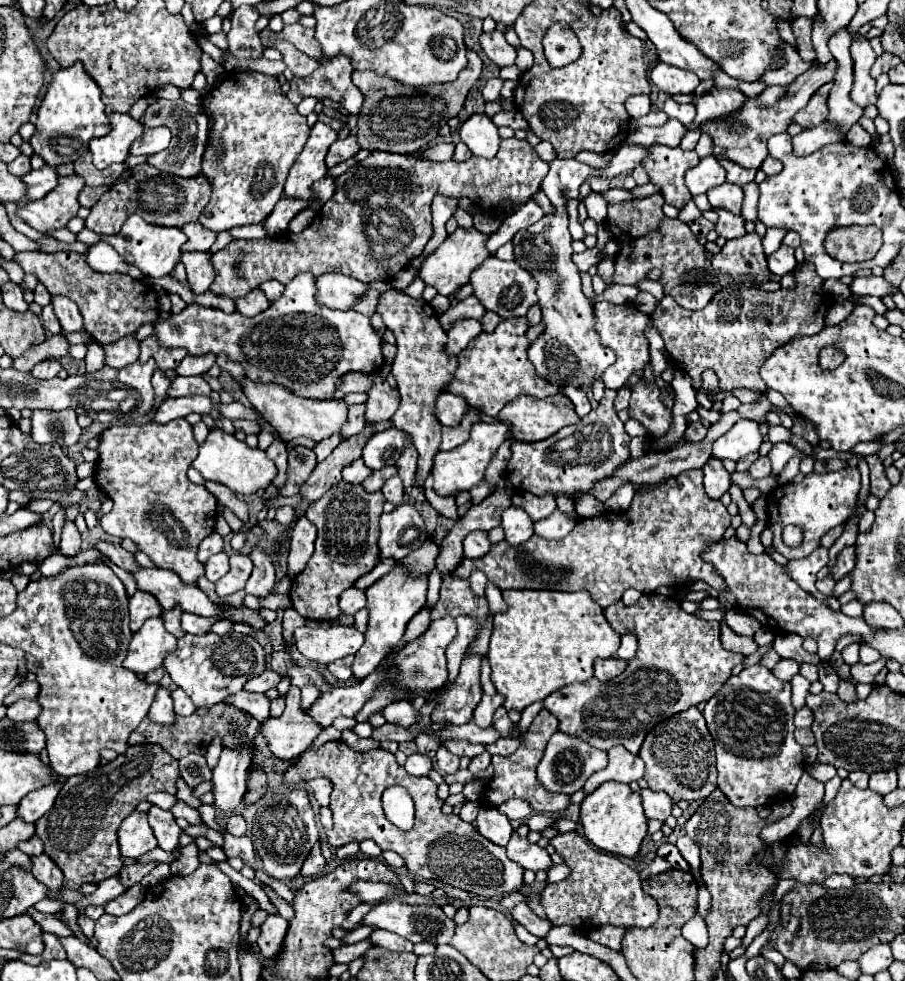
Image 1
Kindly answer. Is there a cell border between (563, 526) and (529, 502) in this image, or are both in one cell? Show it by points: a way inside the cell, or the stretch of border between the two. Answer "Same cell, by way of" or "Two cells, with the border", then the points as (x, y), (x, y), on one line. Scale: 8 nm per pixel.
Two cells, with the border (534, 523), (537, 520), (542, 520), (543, 518), (550, 516), (557, 509)

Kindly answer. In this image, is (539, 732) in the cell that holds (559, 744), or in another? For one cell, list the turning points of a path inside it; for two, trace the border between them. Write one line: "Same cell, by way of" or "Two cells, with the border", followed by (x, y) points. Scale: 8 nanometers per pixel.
Two cells, with the border (558, 731), (548, 741), (543, 757), (541, 761), (538, 761), (536, 775), (538, 783), (545, 790), (570, 797)

